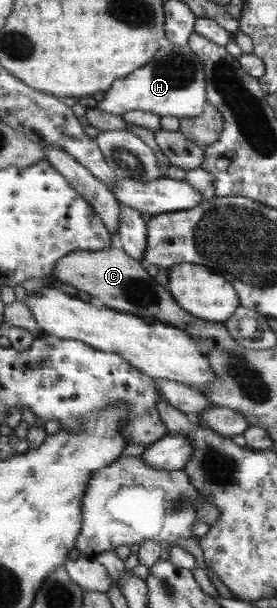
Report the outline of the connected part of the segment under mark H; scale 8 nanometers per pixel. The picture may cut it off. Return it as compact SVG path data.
M165 44L149 64L136 71L135 75L117 81L117 85L106 91L104 99L97 102L95 107L121 117L137 109L149 111L160 117L171 115L181 121L183 118L200 116L209 104L204 63L193 53L189 45L173 47Z

